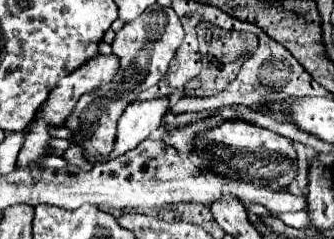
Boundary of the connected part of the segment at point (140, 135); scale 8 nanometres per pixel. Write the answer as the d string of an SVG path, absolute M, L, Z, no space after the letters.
M157 97L149 101L133 101L125 109L117 127L117 151L113 157L123 155L125 151L137 147L141 141L151 137L169 111L169 99Z

